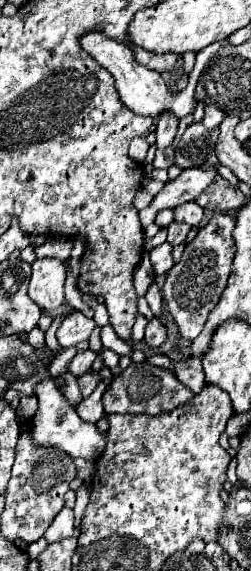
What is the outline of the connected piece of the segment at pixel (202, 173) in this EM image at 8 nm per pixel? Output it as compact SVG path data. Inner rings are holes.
M185 168L175 180L167 182L163 186L163 190L153 198L153 202L139 212L141 218L141 226L149 226L153 224L155 216L159 210L165 208L175 208L183 202L191 202L195 200L217 176L215 170L197 170L197 168Z

